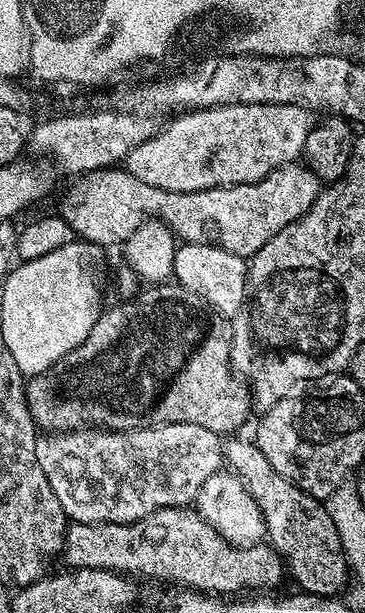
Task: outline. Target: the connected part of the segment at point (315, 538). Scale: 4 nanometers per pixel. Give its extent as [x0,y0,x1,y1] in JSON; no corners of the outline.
[223,436,349,596]

